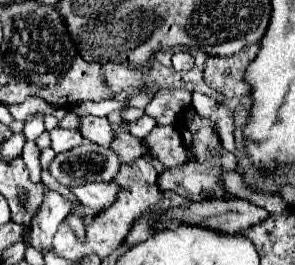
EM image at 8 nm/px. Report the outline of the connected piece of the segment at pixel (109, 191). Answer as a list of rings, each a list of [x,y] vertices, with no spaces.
[[[89,183],[71,187],[71,193],[77,197],[81,205],[95,207],[95,209],[107,209],[115,197],[117,197],[117,185],[113,183]]]

